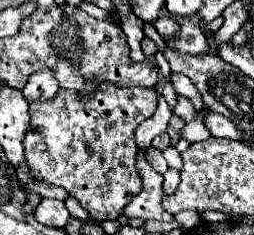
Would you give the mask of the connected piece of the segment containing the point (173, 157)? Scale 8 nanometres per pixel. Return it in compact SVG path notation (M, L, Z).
M169 146L169 148L163 152L163 156L165 156L165 160L169 162L171 168L175 168L175 170L181 172L181 168L183 168L183 160L181 160L181 152L179 152L179 150L175 150L175 148Z

